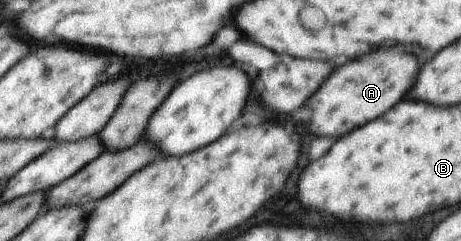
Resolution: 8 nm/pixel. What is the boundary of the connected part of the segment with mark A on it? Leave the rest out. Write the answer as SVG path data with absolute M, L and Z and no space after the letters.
M402 46L382 48L378 58L368 54L340 66L326 80L326 84L308 100L308 104L316 104L310 120L310 130L316 136L342 136L382 116L386 110L390 110L394 104L408 96L408 92L414 88L418 72L420 58L406 52Z

